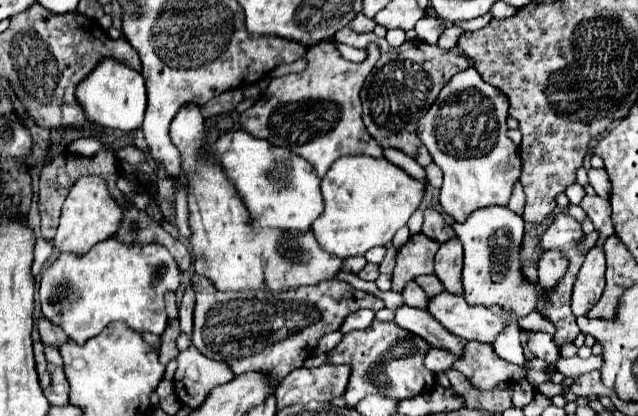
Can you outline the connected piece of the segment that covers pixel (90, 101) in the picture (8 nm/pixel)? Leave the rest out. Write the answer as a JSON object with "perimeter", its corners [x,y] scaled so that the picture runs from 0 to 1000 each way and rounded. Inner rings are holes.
{"perimeter":[[[158,147],[158,156],[121,209],[121,238],[133,272],[158,305],[202,320],[224,300],[224,276],[230,257],[224,180],[190,156],[187,147]]]}

